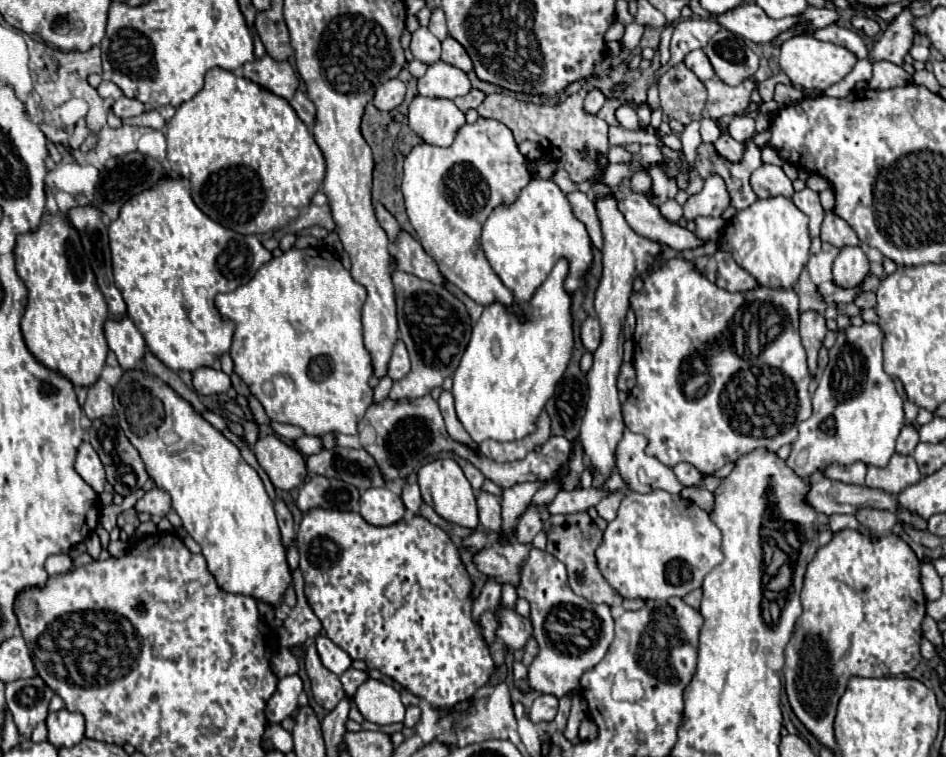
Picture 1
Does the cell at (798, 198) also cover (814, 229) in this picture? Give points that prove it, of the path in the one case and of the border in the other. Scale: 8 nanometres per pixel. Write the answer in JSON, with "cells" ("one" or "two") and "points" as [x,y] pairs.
{"cells":"one","points":[[815,220]]}

